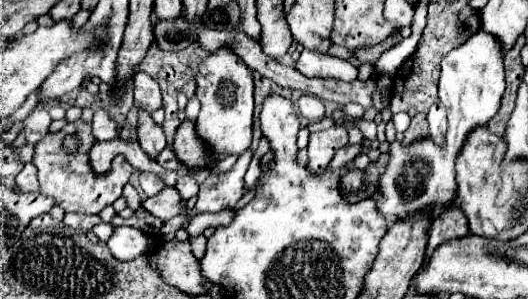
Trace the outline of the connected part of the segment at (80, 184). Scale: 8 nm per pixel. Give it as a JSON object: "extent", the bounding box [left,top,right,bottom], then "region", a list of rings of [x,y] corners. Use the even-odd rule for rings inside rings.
{"extent":[32,119,134,213],"region":[[[78,119],[74,123],[68,123],[66,127],[62,127],[56,133],[48,133],[44,139],[40,139],[40,143],[34,145],[32,163],[38,169],[40,193],[46,195],[46,197],[56,199],[56,205],[62,207],[64,211],[100,213],[104,207],[112,205],[122,195],[122,187],[128,183],[128,179],[130,179],[130,175],[134,171],[124,155],[116,155],[106,173],[96,173],[92,169],[92,165],[90,165],[90,157],[88,157],[88,151],[92,149],[92,145],[96,145],[96,141],[98,139],[92,135],[92,125]],[[68,133],[78,133],[80,139],[82,139],[80,149],[78,149],[78,153],[74,157],[70,157],[70,155],[66,155],[62,151],[62,139]]]}

